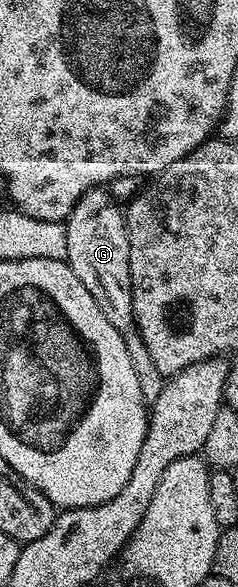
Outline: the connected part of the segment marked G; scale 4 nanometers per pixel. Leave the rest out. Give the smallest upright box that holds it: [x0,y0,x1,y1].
[66,186,165,405]

